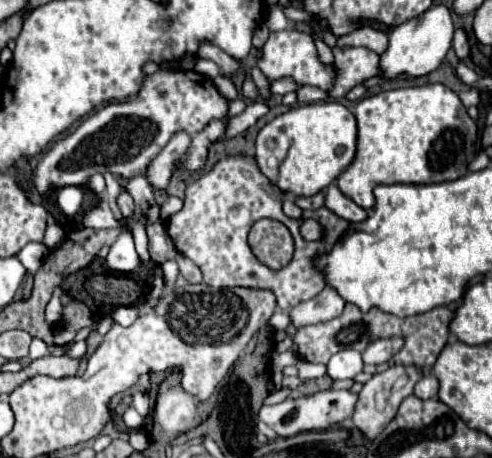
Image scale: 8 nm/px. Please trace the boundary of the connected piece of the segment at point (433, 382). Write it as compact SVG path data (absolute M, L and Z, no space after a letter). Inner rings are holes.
M426 373L414 389L414 395L420 399L434 399L438 395L438 379L432 373Z

